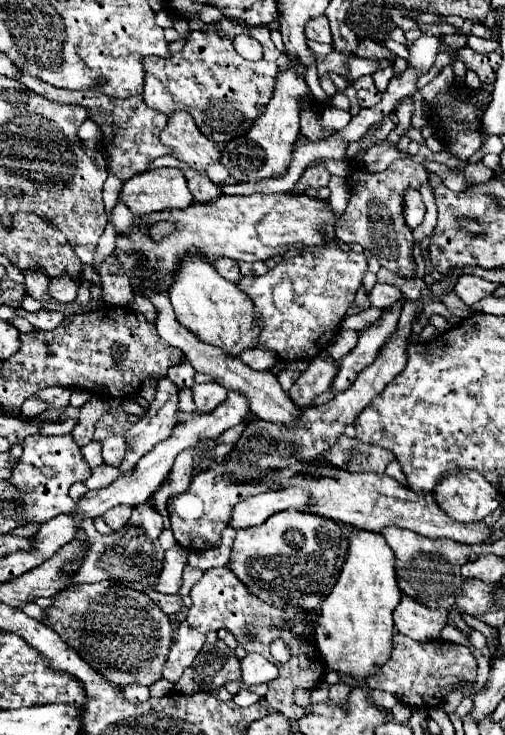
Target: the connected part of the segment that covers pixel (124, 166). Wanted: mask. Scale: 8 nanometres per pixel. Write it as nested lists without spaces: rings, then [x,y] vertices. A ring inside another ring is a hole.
[[[19,71],[17,81],[23,83],[27,89],[31,89],[31,91],[43,95],[43,97],[49,97],[53,101],[85,105],[91,111],[89,119],[93,119],[101,127],[101,131],[103,131],[103,135],[101,135],[101,147],[103,147],[103,153],[111,161],[109,163],[109,171],[115,173],[123,181],[129,179],[129,177],[133,177],[135,173],[145,171],[147,165],[153,159],[165,155],[165,147],[159,141],[159,133],[165,127],[167,117],[163,113],[157,113],[155,109],[149,109],[145,105],[145,101],[143,101],[141,95],[119,99],[119,97],[105,95],[101,89],[85,89],[85,91],[59,89],[59,87],[47,85],[45,81],[37,81],[37,77],[33,77],[33,75],[25,73],[25,71]]]

